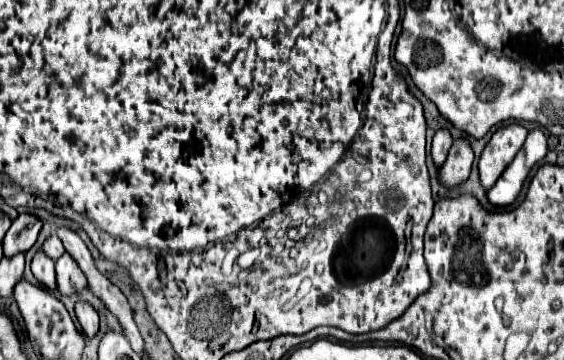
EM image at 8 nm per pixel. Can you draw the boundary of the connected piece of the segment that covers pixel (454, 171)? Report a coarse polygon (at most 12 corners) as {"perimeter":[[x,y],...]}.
{"perimeter":[[456,139],[438,173],[448,189],[470,175],[474,153],[466,139]]}

